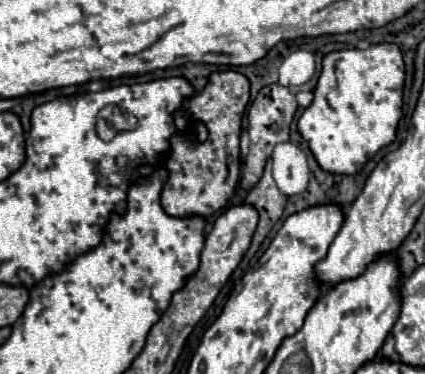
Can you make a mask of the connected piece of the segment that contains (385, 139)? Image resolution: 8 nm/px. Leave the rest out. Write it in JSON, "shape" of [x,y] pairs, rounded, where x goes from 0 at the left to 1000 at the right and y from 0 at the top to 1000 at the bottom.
{"shape":[[[882,118],[868,134],[793,134],[760,155],[736,278],[699,332],[760,455],[835,465],[864,422],[929,374],[948,283],[948,225],[953,171],[929,118]]]}

